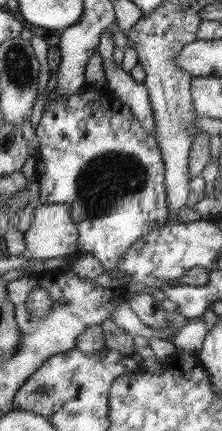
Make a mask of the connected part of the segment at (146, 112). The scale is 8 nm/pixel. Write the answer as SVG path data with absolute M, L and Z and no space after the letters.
M106 30L101 35L98 51L103 59L107 87L115 98L119 98L130 108L130 112L141 121L143 128L154 136L155 119L146 85L137 82L116 64L113 58L115 46L114 37L109 30Z

